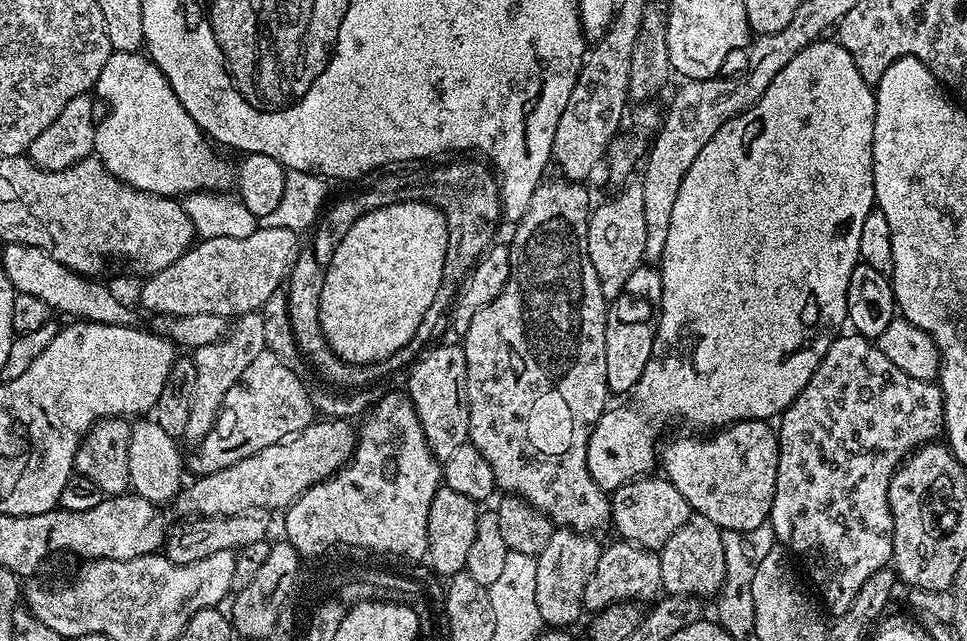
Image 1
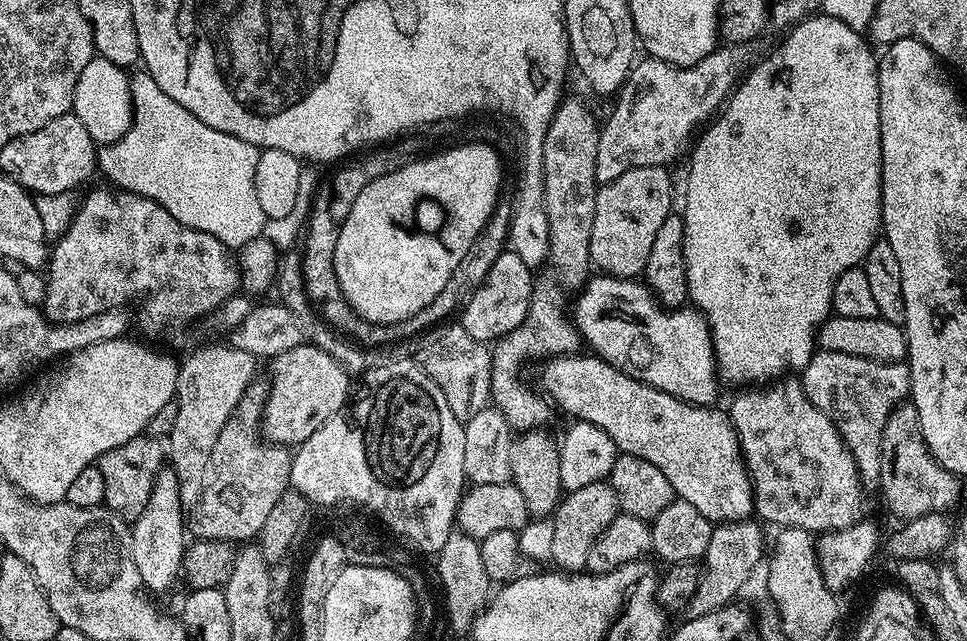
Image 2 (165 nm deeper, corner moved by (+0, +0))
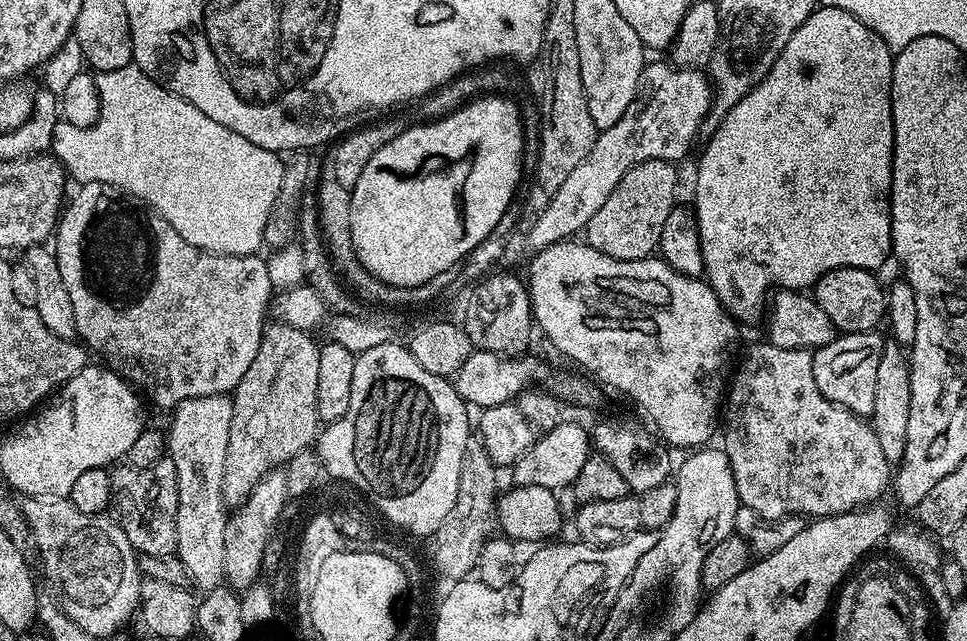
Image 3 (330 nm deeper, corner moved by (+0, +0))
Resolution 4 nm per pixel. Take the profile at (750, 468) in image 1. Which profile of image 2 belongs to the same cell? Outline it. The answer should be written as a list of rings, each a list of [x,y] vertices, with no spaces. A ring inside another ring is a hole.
[[[595,354],[580,355],[553,356],[539,365],[539,391],[557,409],[560,407],[566,415],[572,416],[568,418],[573,421],[585,420],[598,426],[598,430],[606,433],[623,455],[641,456],[646,462],[654,462],[654,466],[666,474],[666,482],[670,482],[673,493],[679,499],[690,502],[690,506],[711,520],[713,525],[746,520],[753,515],[752,483],[744,465],[744,456],[740,453],[740,443],[732,420],[723,407],[688,404],[654,386],[643,384],[641,380],[622,374],[622,370],[610,366]]]

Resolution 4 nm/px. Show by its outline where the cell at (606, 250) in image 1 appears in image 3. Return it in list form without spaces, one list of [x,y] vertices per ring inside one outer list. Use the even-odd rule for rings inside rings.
[[[651,160],[634,166],[614,186],[614,194],[606,198],[598,214],[590,218],[586,243],[615,260],[647,260],[659,249],[662,225],[670,210],[676,207],[676,168],[671,160]]]

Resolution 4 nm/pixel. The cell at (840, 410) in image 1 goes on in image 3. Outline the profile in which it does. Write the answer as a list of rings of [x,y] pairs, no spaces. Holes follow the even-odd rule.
[[[879,331],[874,332],[845,332],[837,335],[835,341],[812,352],[814,362],[814,382],[818,382],[818,390],[830,402],[850,410],[856,416],[871,417],[874,410],[874,389],[878,383],[878,362],[880,350],[884,346],[885,337]]]

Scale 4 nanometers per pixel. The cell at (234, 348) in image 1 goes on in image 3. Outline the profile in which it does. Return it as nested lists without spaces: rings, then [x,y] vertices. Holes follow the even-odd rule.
[[[225,394],[190,398],[186,402],[177,404],[171,416],[172,425],[166,428],[166,456],[174,462],[174,470],[178,478],[178,522],[174,552],[183,562],[188,571],[188,579],[193,585],[196,583],[200,590],[219,588],[225,583],[226,522],[229,513],[224,503],[222,482],[226,470],[226,446],[230,442],[232,396]]]

